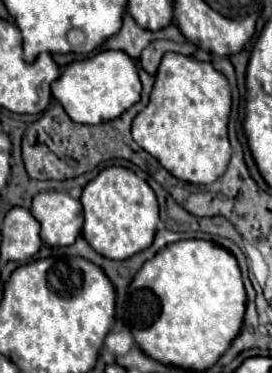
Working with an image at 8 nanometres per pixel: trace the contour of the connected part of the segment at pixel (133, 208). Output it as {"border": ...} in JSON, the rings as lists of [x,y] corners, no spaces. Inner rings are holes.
{"border":[[[108,167],[82,191],[84,227],[82,237],[108,259],[122,261],[144,251],[154,241],[158,225],[158,201],[150,185],[124,167]]]}

